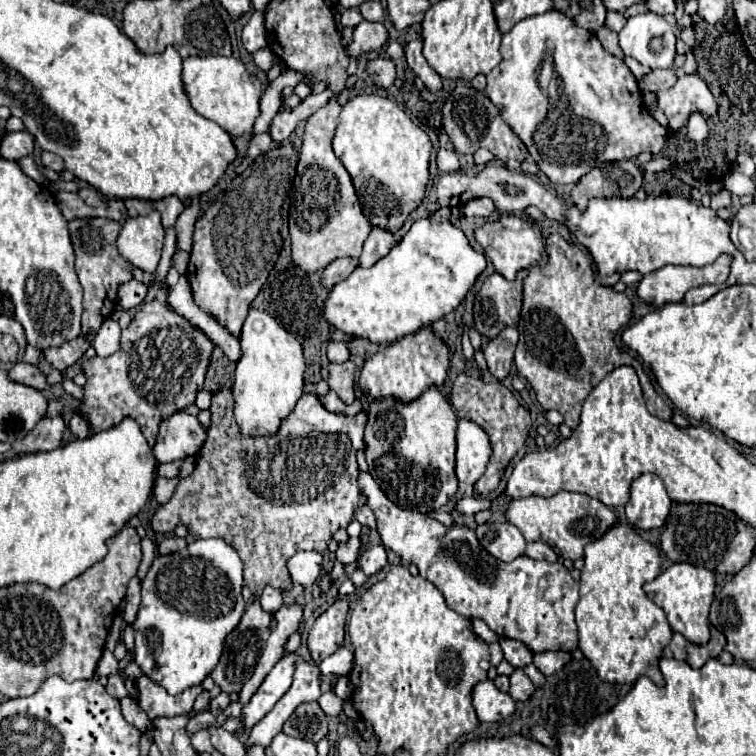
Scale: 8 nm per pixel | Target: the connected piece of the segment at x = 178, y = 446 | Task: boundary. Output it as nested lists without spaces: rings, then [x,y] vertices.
[[[174,411],[174,415],[160,423],[154,455],[160,463],[184,459],[188,455],[196,455],[204,441],[206,427],[200,425],[198,417],[186,411]]]

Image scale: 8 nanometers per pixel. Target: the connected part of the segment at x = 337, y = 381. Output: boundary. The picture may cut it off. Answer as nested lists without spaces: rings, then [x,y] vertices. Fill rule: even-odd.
[[[346,361],[346,363],[330,363],[326,367],[328,371],[328,385],[330,389],[346,403],[350,405],[354,399],[356,399],[356,391],[354,391],[354,385],[356,385],[356,363],[354,361]]]

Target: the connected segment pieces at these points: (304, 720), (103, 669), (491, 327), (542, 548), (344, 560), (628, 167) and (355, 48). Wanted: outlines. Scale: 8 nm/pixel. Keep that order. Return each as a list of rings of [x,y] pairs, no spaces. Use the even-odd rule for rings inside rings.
[[[302,703],[286,721],[284,733],[318,743],[328,733],[326,715],[318,703]]]
[[[108,649],[104,651],[102,659],[98,661],[98,669],[96,669],[96,673],[98,673],[100,677],[110,677],[110,675],[118,673],[118,661],[114,659],[114,655],[112,655]]]
[[[522,269],[516,281],[506,281],[500,273],[486,279],[474,301],[474,323],[484,337],[494,339],[504,327],[514,327],[518,323],[526,275],[528,271]]]
[[[528,543],[524,555],[532,557],[532,559],[544,559],[544,561],[556,561],[558,559],[556,553],[552,551],[552,547],[546,543]]]
[[[350,539],[348,543],[342,543],[342,545],[338,545],[336,559],[338,559],[338,561],[344,565],[344,567],[348,567],[348,565],[356,563],[356,559],[358,559],[358,553],[360,553],[360,541],[358,541],[358,539]]]
[[[614,161],[594,167],[588,175],[584,175],[570,197],[574,205],[584,211],[592,197],[634,197],[634,193],[642,187],[642,173],[632,161]]]
[[[362,21],[356,29],[354,29],[354,39],[348,45],[350,51],[350,65],[348,65],[348,75],[356,73],[356,61],[374,49],[380,49],[388,39],[388,33],[384,29],[382,23],[370,23],[370,21]]]

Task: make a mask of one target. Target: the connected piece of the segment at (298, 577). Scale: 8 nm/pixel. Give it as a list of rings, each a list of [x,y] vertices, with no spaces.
[[[300,551],[288,561],[292,581],[304,587],[310,587],[322,575],[322,553],[318,551]]]

